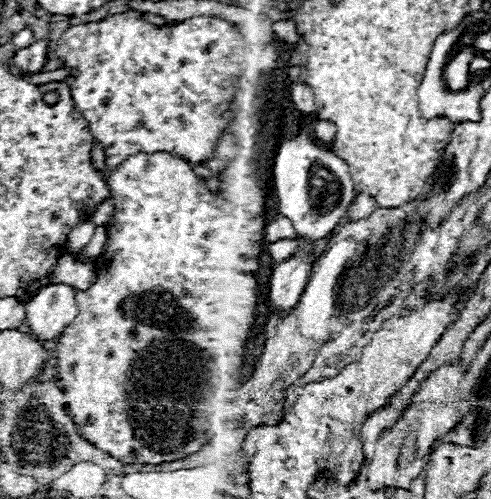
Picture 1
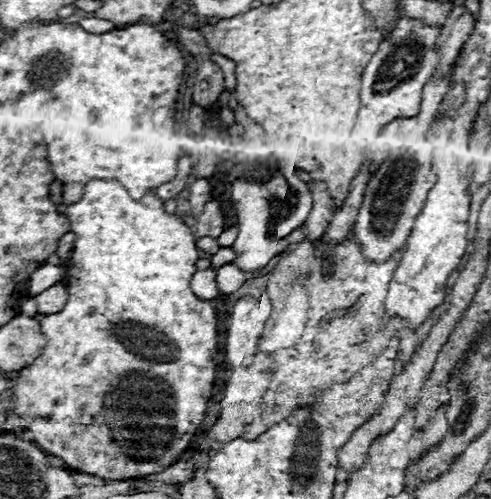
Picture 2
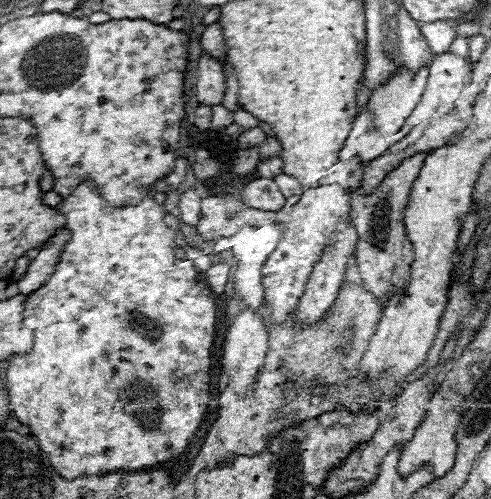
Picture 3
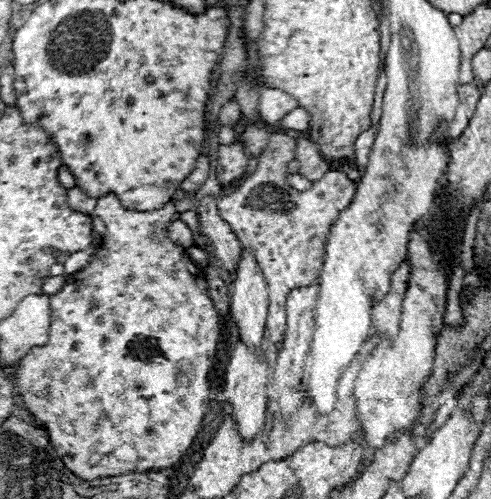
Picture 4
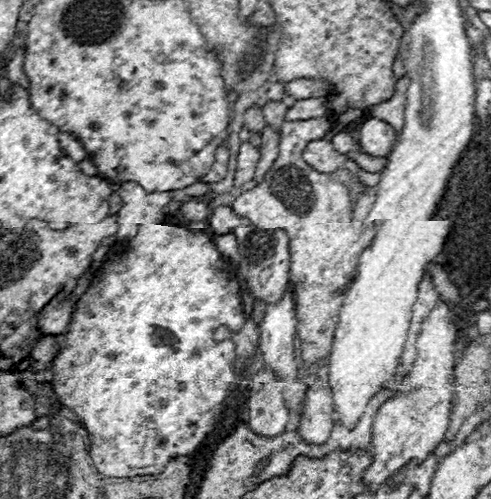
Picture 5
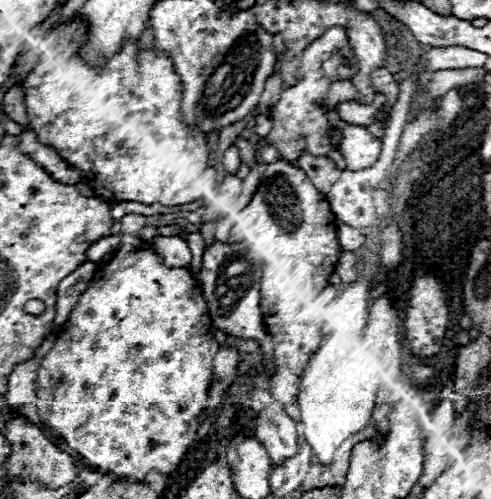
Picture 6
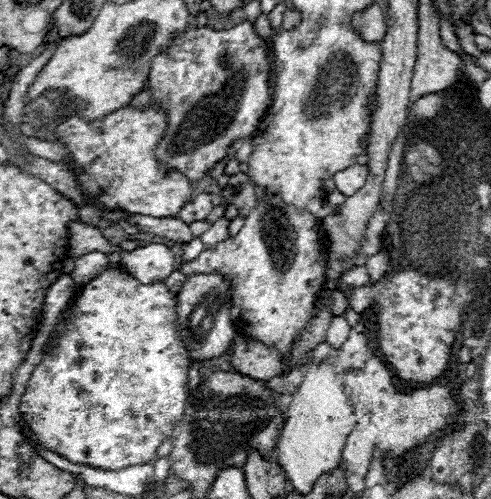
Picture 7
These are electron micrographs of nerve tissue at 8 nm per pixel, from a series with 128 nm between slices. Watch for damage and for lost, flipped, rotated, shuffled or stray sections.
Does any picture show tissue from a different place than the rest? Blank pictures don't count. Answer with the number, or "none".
none

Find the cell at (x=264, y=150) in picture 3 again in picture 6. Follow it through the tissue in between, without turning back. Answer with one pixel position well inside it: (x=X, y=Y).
(x=290, y=228)

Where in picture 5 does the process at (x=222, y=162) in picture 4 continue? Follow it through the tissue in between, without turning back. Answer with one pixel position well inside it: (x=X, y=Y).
(x=248, y=159)

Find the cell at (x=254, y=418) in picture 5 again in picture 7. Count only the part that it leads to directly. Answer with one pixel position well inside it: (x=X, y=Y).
(x=229, y=498)

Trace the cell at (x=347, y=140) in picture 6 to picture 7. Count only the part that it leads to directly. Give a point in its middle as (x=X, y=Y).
(x=348, y=182)

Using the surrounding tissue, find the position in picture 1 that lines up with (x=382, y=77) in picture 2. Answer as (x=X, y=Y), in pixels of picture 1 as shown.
(x=444, y=82)

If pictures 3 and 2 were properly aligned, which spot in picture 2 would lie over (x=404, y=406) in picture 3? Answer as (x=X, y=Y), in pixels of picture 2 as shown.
(x=409, y=399)

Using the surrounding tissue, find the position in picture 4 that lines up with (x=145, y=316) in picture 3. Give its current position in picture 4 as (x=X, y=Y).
(x=158, y=312)

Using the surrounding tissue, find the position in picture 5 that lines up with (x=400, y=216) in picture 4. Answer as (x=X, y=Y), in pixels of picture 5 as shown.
(x=416, y=204)

